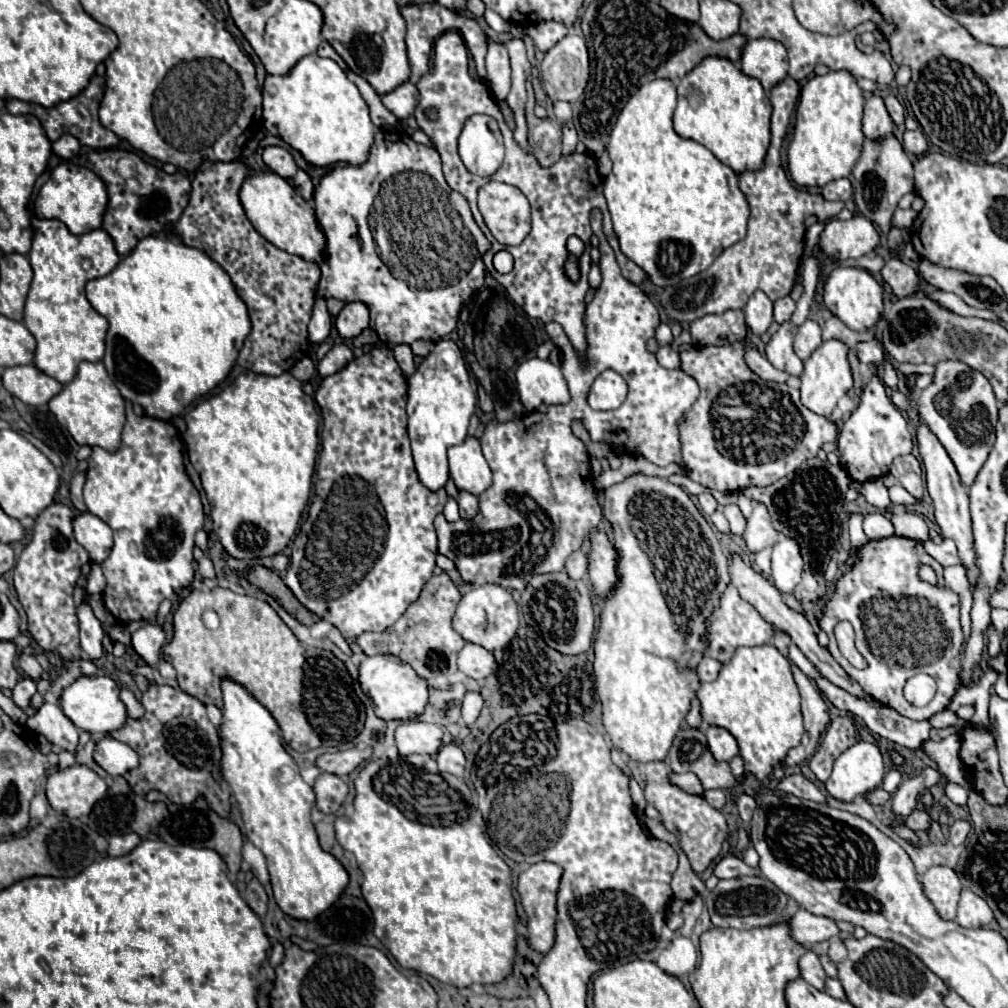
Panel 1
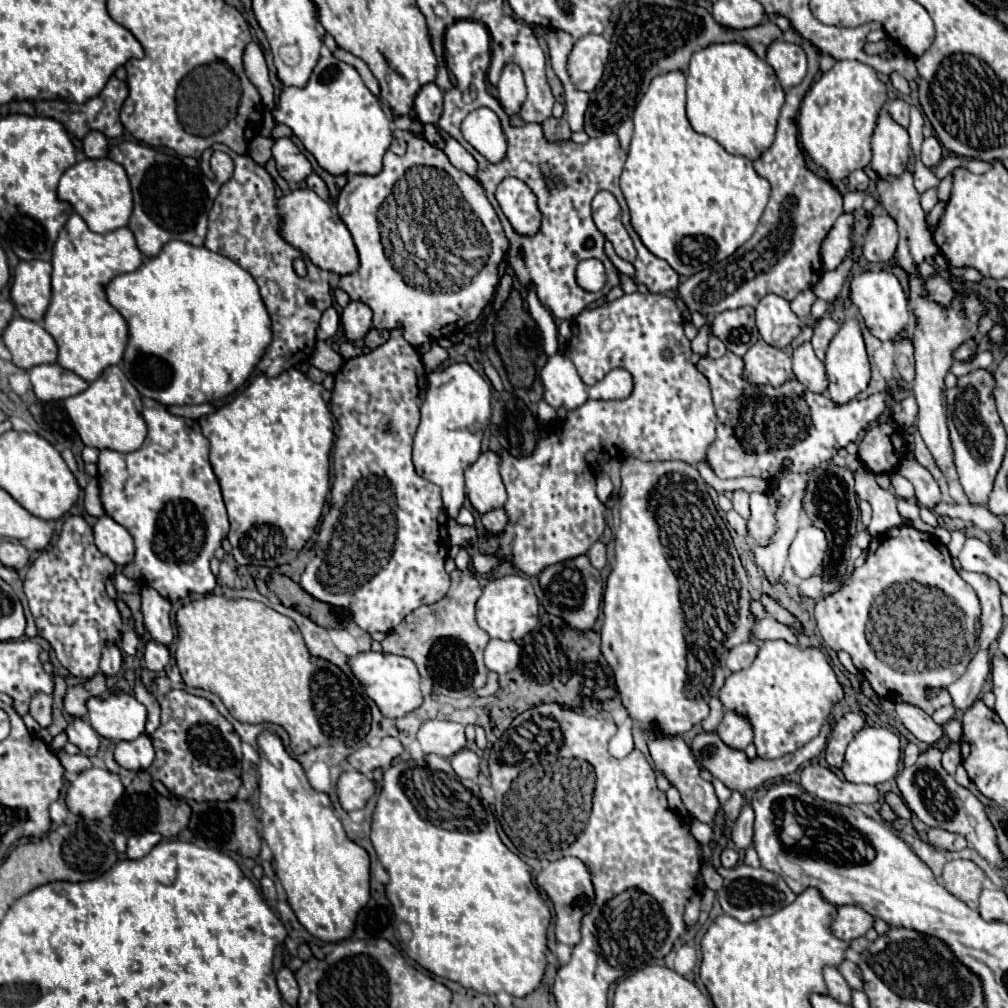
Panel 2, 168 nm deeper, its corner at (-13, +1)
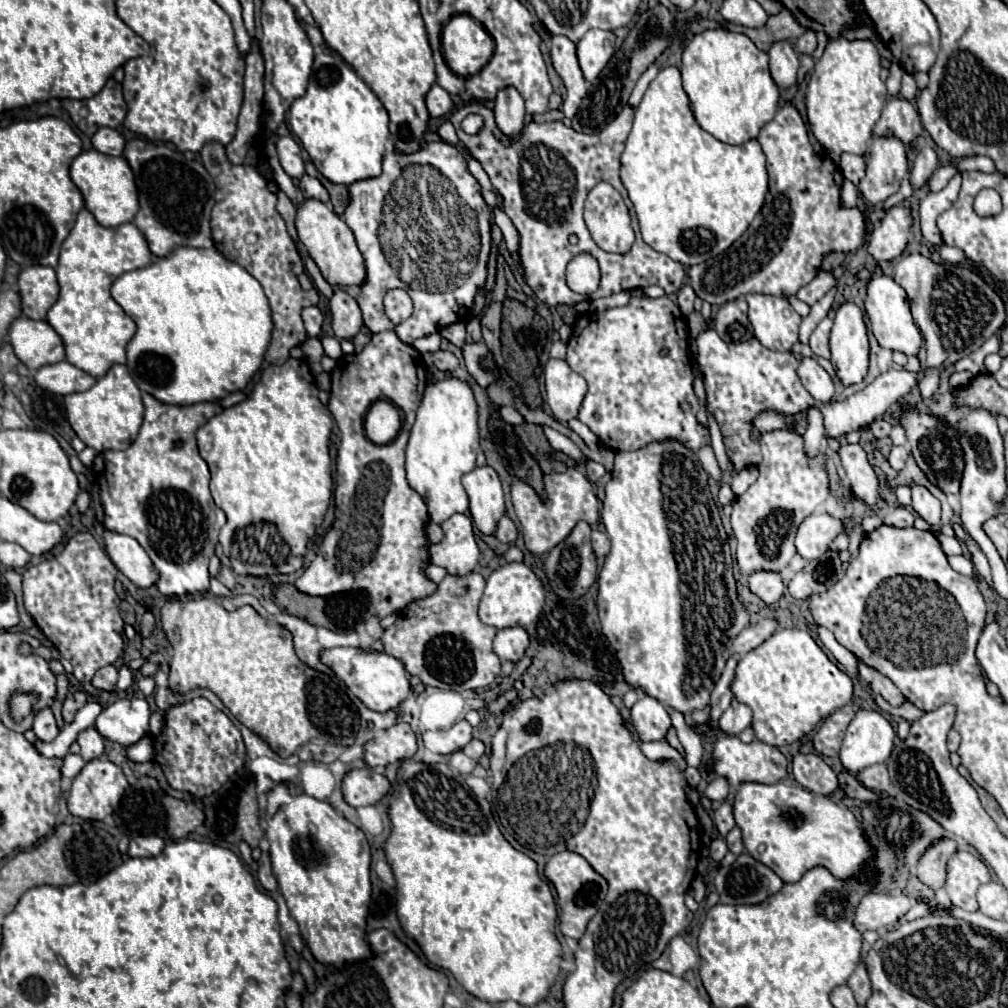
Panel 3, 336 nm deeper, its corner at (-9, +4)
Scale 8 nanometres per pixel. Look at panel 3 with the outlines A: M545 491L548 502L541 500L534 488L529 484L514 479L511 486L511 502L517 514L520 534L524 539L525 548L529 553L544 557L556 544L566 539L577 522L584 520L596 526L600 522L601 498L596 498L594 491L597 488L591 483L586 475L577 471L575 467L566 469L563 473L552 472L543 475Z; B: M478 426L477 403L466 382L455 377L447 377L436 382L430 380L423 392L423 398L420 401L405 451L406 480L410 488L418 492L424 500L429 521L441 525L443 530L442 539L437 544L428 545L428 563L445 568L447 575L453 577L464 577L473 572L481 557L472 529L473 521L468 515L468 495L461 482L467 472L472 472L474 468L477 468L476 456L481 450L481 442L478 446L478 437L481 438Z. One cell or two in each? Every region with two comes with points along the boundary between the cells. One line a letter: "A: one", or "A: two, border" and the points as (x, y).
A: one
B: two, border (467, 514), (454, 513), (441, 525)

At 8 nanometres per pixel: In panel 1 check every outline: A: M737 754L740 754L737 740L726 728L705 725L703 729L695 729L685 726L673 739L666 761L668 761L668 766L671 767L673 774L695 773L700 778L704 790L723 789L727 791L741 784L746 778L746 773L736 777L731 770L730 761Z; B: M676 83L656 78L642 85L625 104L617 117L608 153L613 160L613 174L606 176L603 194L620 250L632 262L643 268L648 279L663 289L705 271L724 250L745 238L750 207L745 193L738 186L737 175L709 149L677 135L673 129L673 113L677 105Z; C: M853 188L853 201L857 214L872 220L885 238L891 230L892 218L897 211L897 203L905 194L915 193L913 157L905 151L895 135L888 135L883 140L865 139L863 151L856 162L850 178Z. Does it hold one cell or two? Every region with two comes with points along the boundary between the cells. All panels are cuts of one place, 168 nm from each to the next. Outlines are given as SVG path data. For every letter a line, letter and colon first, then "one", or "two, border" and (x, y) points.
A: two, border (703, 729), (710, 753), (719, 761), (727, 761), (729, 763)
B: one
C: one

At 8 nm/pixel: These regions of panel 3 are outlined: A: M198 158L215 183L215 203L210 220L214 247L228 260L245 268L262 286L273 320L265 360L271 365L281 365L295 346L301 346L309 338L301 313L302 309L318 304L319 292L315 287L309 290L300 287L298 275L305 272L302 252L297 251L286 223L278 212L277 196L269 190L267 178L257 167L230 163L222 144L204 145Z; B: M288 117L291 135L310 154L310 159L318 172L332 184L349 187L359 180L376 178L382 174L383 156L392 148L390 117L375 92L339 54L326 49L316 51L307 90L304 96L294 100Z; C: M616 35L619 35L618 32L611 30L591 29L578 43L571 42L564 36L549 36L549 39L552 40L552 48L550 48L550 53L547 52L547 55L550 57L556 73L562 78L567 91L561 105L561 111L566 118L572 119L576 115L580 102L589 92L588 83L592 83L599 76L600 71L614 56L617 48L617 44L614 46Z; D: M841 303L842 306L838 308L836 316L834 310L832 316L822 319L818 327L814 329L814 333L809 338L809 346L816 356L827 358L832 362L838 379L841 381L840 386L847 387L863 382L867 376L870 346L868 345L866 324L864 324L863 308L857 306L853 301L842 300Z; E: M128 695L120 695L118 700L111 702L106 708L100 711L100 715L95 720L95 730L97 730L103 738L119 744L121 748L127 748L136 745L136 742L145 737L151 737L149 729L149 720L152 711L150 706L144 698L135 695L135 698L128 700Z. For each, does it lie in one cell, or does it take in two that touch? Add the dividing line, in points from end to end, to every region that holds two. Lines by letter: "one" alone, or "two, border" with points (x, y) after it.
A: one
B: one
C: two, border (577, 43), (576, 54), (578, 64), (583, 77), (588, 82)
D: two, border (832, 316), (828, 337), (829, 359)
E: one

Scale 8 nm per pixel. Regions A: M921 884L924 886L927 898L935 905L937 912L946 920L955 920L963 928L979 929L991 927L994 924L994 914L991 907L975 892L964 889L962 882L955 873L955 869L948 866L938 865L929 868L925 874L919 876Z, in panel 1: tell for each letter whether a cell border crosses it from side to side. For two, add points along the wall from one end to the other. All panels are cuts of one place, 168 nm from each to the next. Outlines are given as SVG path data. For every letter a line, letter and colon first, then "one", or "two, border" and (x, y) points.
A: two, border (963, 888), (959, 894), (955, 919)

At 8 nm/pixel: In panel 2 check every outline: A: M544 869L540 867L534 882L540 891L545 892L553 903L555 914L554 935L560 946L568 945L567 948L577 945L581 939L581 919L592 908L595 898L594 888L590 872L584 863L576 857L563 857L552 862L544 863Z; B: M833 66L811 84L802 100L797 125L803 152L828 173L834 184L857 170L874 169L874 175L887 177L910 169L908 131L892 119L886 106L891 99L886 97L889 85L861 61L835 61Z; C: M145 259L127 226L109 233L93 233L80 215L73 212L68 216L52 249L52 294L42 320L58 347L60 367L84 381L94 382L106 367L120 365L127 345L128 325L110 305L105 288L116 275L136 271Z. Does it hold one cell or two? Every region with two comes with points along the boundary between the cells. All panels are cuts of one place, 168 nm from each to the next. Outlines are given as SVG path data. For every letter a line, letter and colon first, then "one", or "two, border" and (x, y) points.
A: one
B: two, border (885, 105), (878, 112), (870, 138), (871, 159), (867, 166), (868, 168)
C: one

